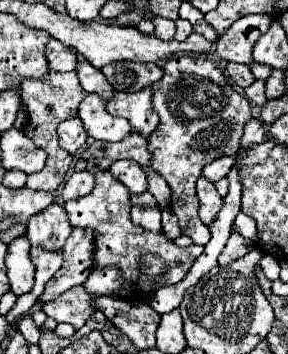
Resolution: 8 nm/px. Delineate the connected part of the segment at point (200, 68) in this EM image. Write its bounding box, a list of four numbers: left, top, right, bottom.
[149,57,251,245]

